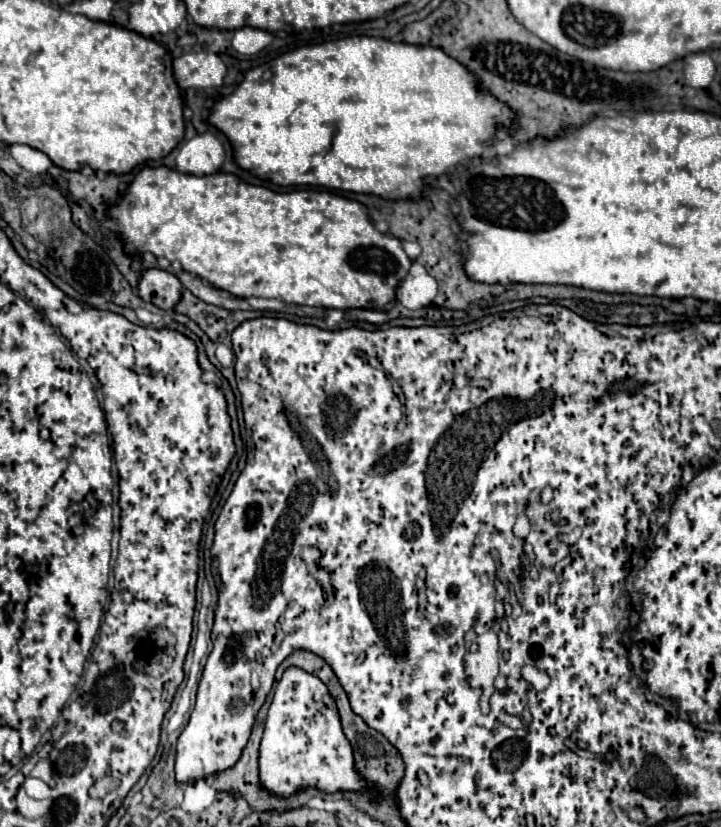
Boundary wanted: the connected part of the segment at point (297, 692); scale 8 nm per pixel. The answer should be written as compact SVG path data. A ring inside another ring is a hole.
M302 668L286 670L276 686L260 742L258 766L260 784L278 798L288 798L306 788L318 788L326 794L366 790L366 784L356 780L360 772L356 772L352 746L342 732L336 702L326 684Z

